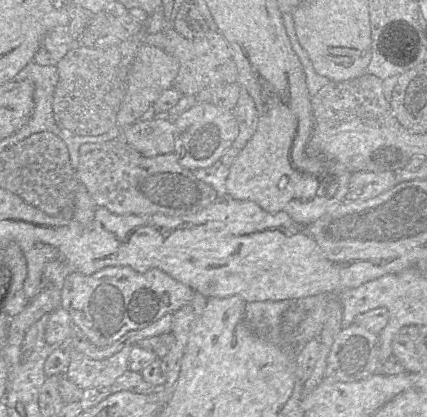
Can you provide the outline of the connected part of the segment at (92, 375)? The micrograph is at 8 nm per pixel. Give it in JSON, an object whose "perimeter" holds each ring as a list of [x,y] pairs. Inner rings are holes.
{"perimeter":[[[126,346],[109,358],[95,360],[71,350],[71,363],[66,377],[83,390],[92,387],[110,387],[128,370],[132,346]]]}

